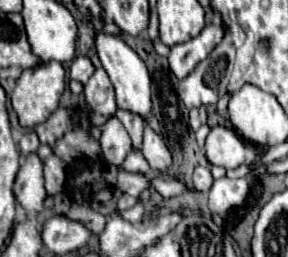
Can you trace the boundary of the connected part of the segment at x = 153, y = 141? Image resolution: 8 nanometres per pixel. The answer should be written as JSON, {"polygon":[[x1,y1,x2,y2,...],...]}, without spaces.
{"polygon":[[147,124,145,126,145,136,143,136,143,148,141,148,145,160,149,162,149,166,157,172,167,172,171,168,171,152,167,148,167,144,161,140,161,136]]}

